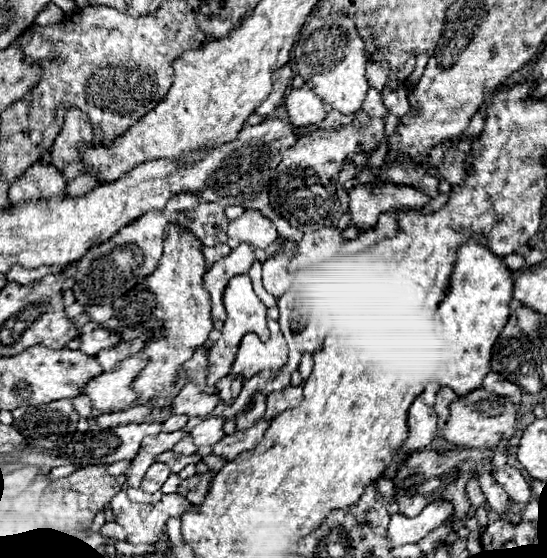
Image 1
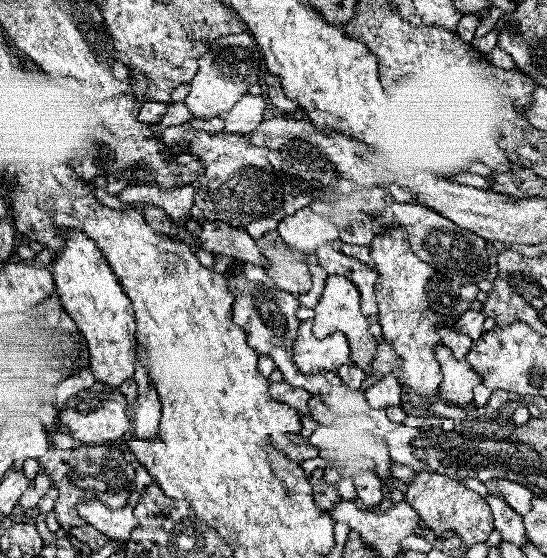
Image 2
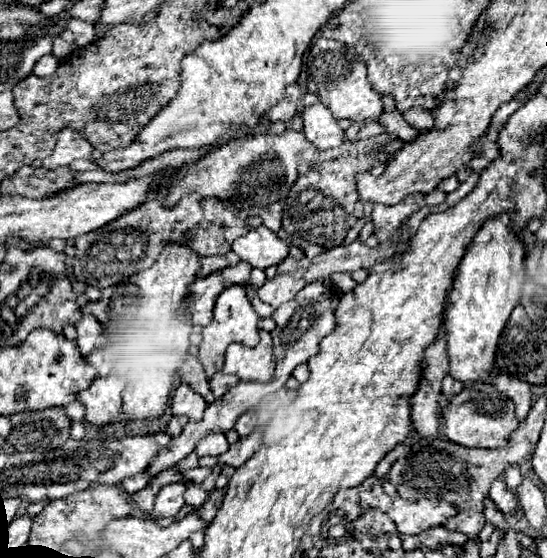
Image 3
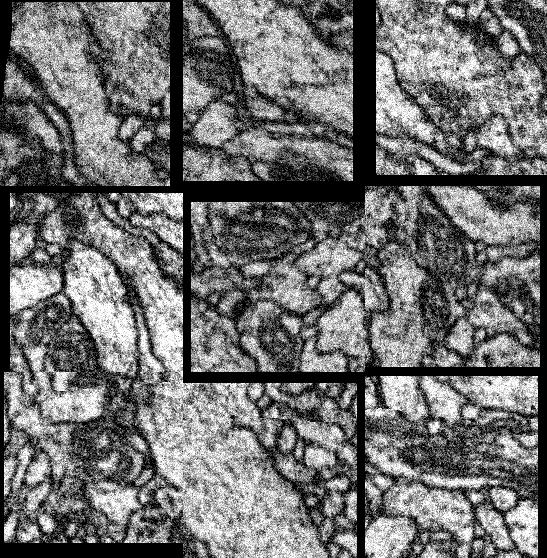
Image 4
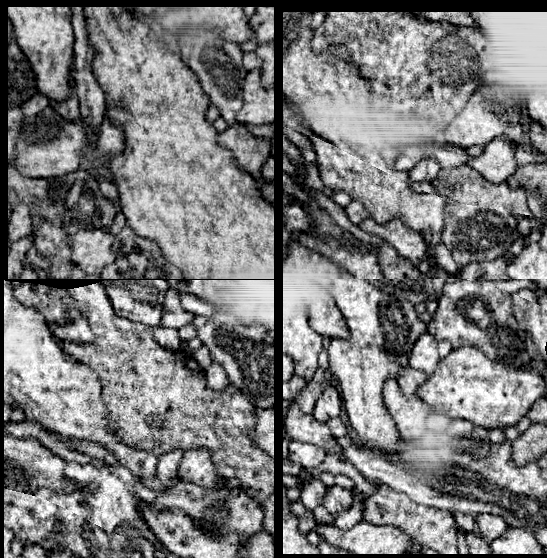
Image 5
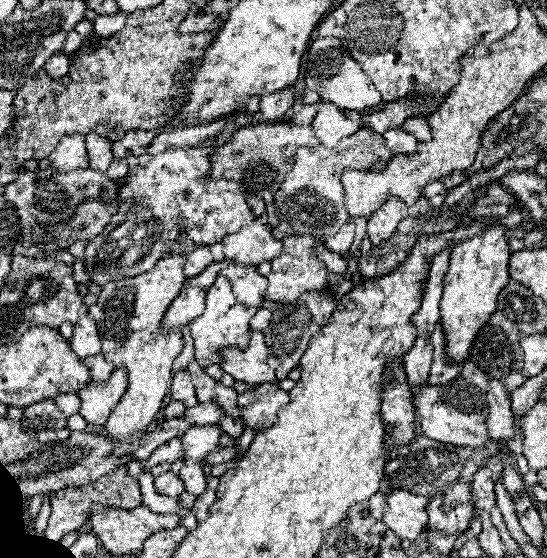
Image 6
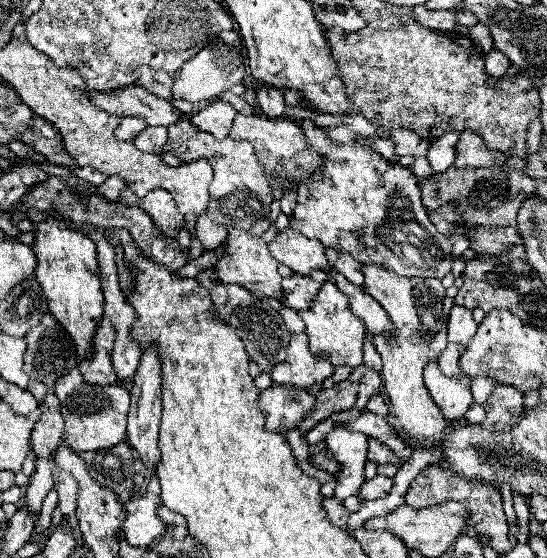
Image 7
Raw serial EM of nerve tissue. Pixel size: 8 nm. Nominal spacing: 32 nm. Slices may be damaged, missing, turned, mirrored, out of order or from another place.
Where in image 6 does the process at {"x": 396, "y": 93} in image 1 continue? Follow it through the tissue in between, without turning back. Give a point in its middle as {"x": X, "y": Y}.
{"x": 418, "y": 126}

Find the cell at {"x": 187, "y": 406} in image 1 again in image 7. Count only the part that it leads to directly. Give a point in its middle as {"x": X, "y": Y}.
{"x": 370, "y": 384}

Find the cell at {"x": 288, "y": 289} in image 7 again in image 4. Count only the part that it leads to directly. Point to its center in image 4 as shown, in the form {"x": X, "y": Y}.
{"x": 331, "y": 291}

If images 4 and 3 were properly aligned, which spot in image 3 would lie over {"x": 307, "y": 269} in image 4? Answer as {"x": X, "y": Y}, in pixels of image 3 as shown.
{"x": 277, "y": 258}

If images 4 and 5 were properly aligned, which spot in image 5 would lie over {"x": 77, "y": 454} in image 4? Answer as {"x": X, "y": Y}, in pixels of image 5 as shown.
{"x": 54, "y": 208}

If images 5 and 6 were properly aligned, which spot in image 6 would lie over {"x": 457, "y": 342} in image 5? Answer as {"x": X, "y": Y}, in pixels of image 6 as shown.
{"x": 55, "y": 323}

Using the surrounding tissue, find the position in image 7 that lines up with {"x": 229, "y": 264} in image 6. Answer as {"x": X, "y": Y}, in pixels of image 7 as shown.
{"x": 319, "y": 269}

